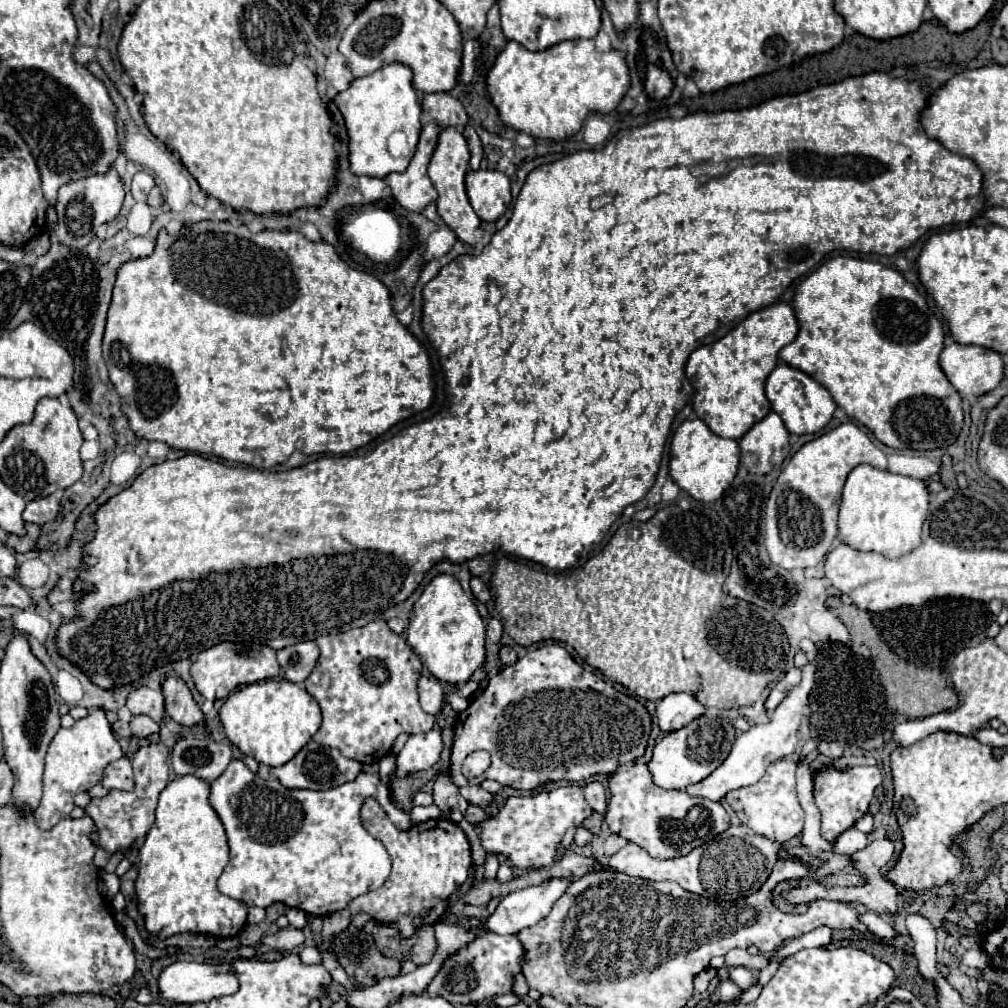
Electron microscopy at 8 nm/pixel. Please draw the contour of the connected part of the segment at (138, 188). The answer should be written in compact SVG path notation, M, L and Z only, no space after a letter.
M138 171L138 173L134 175L134 179L132 179L132 197L134 197L136 201L146 201L146 197L148 197L148 193L150 193L150 189L152 189L154 185L156 185L156 183L154 183L154 177L152 177L150 173Z

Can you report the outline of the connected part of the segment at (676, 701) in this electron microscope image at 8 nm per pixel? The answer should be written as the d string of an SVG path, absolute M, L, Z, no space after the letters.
M668 693L656 703L656 725L662 731L674 731L682 729L682 725L690 723L694 717L700 717L706 713L706 707L696 701L690 693Z

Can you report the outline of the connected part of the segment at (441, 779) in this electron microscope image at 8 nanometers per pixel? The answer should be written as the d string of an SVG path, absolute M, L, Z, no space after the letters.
M440 773L438 775L438 779L436 779L436 783L434 783L434 803L440 807L440 811L442 811L442 817L446 817L446 813L448 813L448 809L450 807L458 807L462 813L466 811L466 807L468 807L468 803L466 803L466 799L460 795L460 791L458 791L458 787L450 781L450 777L446 777L444 773Z

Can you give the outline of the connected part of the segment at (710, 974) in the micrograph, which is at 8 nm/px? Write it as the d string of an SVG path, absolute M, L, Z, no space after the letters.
M704 969L696 979L694 979L694 989L698 991L698 993L704 993L706 989L708 989L708 983L710 983L710 979L714 979L716 977L716 969Z

